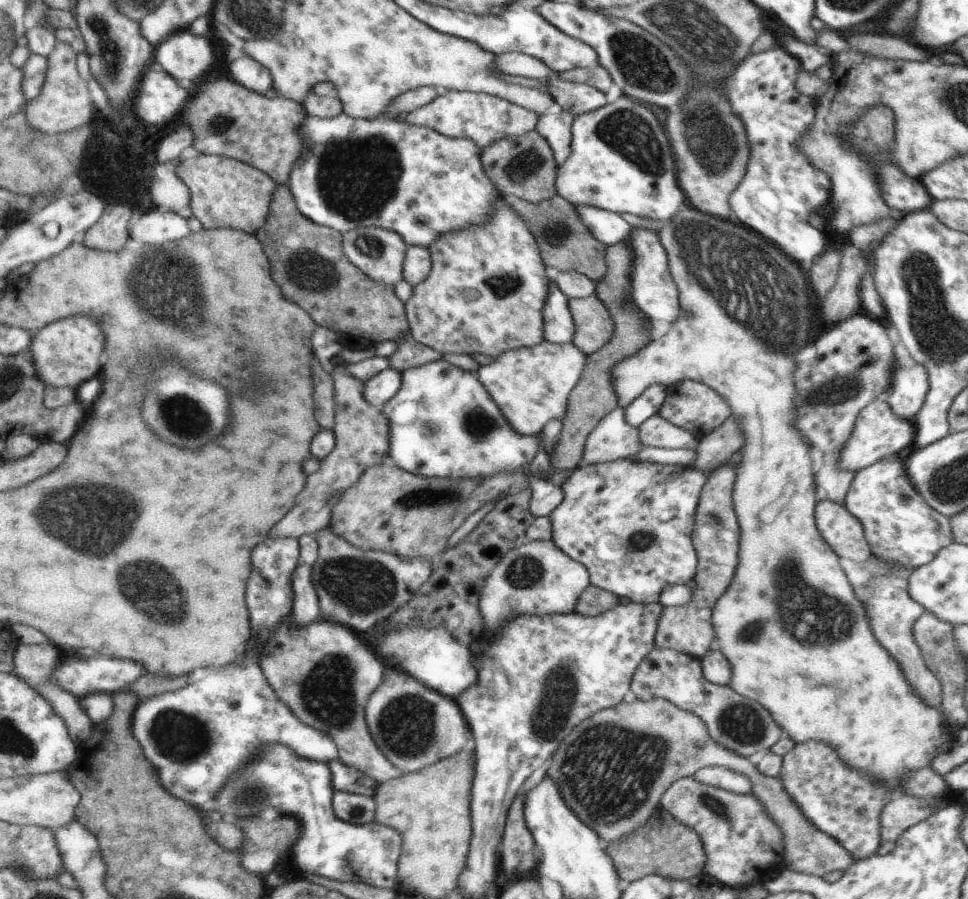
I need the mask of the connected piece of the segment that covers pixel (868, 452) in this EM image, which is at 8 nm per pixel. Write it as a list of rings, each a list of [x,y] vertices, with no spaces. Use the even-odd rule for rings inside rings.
[[[885,397],[876,398],[855,418],[852,432],[841,446],[837,468],[840,471],[850,471],[856,474],[882,459],[894,457],[904,448],[912,446],[915,433],[916,428],[912,422],[895,415]]]

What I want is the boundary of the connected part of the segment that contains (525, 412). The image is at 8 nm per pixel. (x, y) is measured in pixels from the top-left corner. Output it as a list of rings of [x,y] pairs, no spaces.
[[[549,343],[529,349],[509,350],[489,365],[480,366],[478,379],[500,407],[518,435],[537,435],[550,420],[561,421],[568,412],[568,398],[584,372],[587,356],[570,343]]]

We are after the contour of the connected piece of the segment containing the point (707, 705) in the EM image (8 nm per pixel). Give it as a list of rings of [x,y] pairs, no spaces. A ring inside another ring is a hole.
[[[655,648],[641,662],[632,680],[632,690],[638,700],[664,699],[697,715],[705,722],[714,741],[742,757],[766,752],[776,741],[780,741],[783,734],[770,713],[759,702],[741,695],[730,685],[710,682],[705,677],[699,659],[672,649]]]

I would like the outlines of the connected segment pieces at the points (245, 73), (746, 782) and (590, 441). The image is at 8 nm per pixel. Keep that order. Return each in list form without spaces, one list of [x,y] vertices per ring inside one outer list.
[[[250,56],[232,62],[230,66],[236,80],[254,92],[269,96],[275,95],[275,78],[272,71]]]
[[[718,765],[702,767],[691,777],[703,785],[718,787],[736,794],[750,793],[753,788],[751,780],[745,774]]]
[[[616,407],[600,421],[586,439],[584,464],[598,464],[634,457],[642,448],[639,427],[630,424],[624,407]]]

